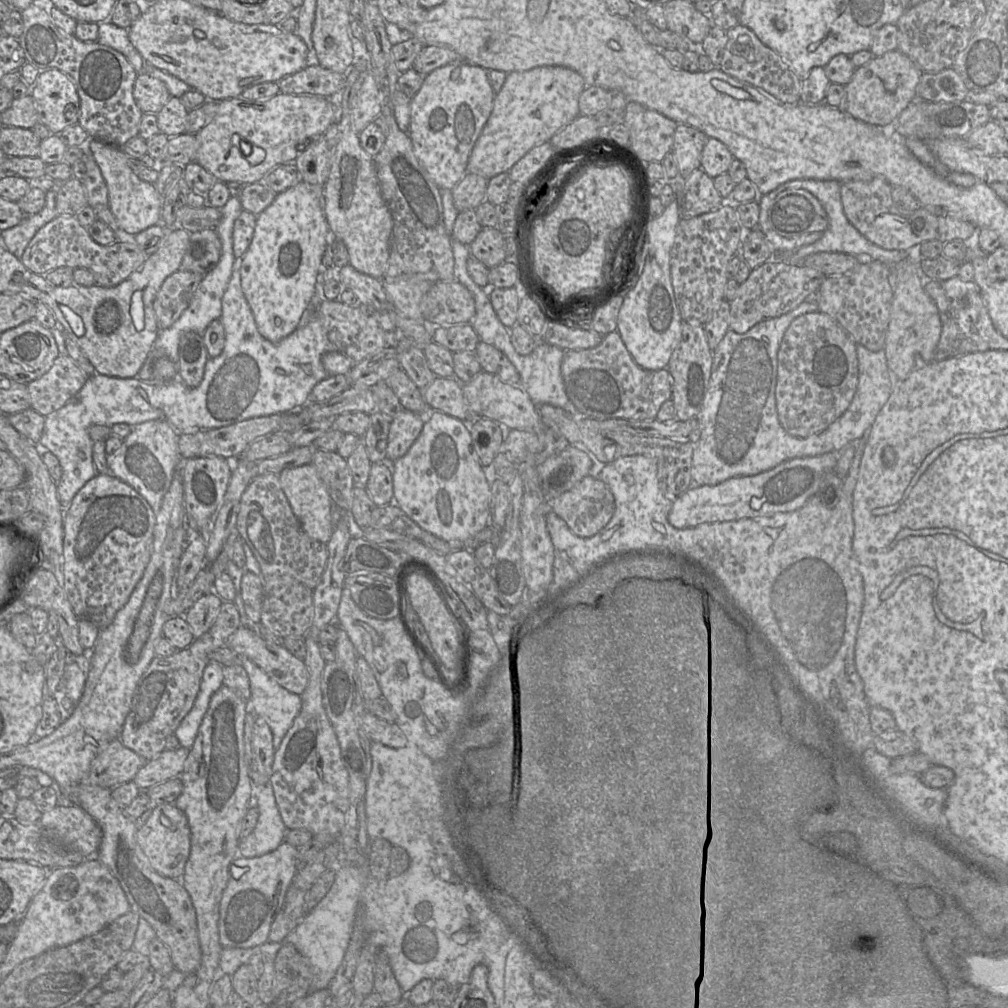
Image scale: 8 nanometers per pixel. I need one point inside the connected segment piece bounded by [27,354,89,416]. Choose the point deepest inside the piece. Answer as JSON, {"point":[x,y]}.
{"point":[48,393]}

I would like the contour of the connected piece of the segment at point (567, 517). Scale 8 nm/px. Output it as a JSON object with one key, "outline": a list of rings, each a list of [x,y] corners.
{"outline":[[[592,473],[585,476],[570,490],[545,502],[545,515],[557,514],[574,535],[582,538],[589,538],[599,533],[610,522],[614,512],[615,500],[612,492]]]}

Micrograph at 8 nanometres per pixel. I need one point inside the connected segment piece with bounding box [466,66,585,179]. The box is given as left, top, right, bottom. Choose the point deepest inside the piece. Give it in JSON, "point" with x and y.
{"point":[532,105]}

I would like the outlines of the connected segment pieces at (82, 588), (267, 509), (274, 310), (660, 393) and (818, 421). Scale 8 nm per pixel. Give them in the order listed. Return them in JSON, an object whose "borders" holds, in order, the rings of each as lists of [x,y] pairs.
{"borders":[[[[111,473],[109,474],[98,474],[89,480],[74,496],[71,503],[66,506],[63,513],[63,555],[64,555],[64,589],[66,592],[67,599],[73,609],[73,612],[79,619],[86,619],[94,623],[100,630],[105,629],[109,626],[117,612],[127,603],[131,593],[135,586],[141,579],[145,568],[147,567],[153,549],[154,541],[154,527],[156,522],[156,514],[146,501],[146,499],[140,495],[134,488],[127,483],[118,479]]],[[[268,473],[257,476],[250,482],[241,497],[235,529],[258,561],[262,572],[261,576],[279,575],[288,577],[310,590],[314,590],[319,584],[328,559],[327,545],[311,539],[303,531],[280,486],[278,475]]],[[[300,181],[277,194],[274,201],[256,218],[252,241],[242,256],[240,267],[241,287],[251,308],[258,332],[278,343],[293,333],[303,312],[311,304],[316,292],[319,265],[326,249],[325,237],[330,230],[325,217],[323,186]]],[[[613,331],[603,336],[602,341],[593,348],[564,350],[561,363],[561,376],[569,400],[577,413],[573,416],[596,420],[624,418],[632,420],[653,420],[661,405],[672,397],[672,377],[664,369],[647,370],[639,366],[627,350],[619,332]]],[[[819,311],[794,319],[783,336],[777,355],[775,397],[781,426],[798,438],[825,430],[849,407],[858,377],[857,343],[835,319]]]]}

